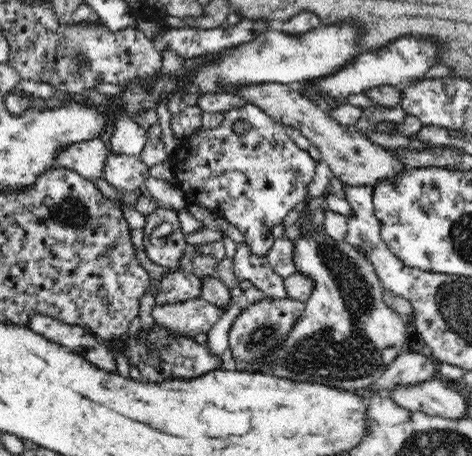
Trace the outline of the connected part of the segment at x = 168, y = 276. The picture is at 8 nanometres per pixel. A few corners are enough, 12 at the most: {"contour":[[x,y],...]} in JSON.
{"contour":[[190,269],[166,270],[156,304],[201,296],[202,280]]}

